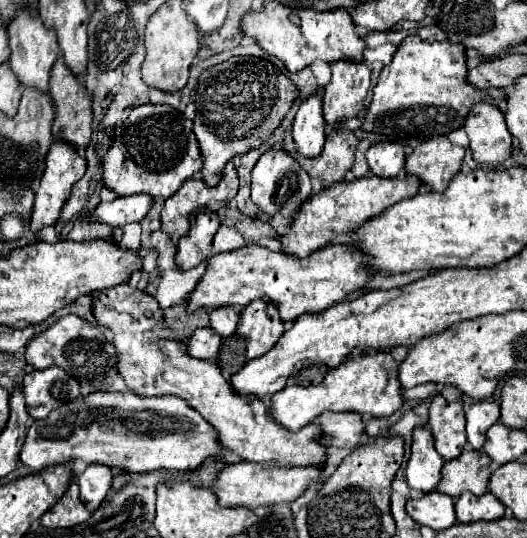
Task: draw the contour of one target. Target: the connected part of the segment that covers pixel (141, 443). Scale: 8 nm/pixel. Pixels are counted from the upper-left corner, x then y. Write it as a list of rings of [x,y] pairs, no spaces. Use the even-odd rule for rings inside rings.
[[[94,392],[94,394],[88,394],[88,396],[78,396],[76,400],[64,404],[64,408],[58,408],[54,412],[50,412],[44,420],[34,420],[32,426],[28,428],[28,434],[26,434],[26,442],[22,446],[22,452],[20,452],[20,462],[28,468],[32,468],[34,472],[42,470],[44,466],[52,466],[52,464],[62,464],[62,462],[68,462],[68,460],[76,460],[76,458],[82,458],[84,462],[88,464],[106,464],[110,468],[122,468],[122,470],[128,470],[128,472],[136,472],[136,474],[142,474],[142,472],[152,472],[152,470],[178,470],[178,472],[188,472],[192,468],[200,468],[200,464],[204,464],[206,458],[224,458],[226,452],[224,448],[220,448],[220,444],[216,444],[216,432],[212,432],[212,426],[198,414],[194,412],[184,400],[176,398],[176,396],[160,396],[160,398],[140,398],[136,394],[120,394],[120,392]]]

